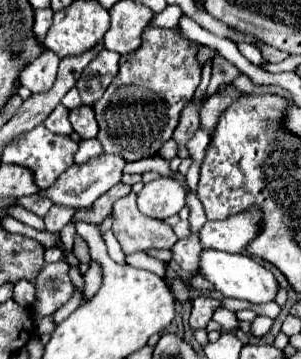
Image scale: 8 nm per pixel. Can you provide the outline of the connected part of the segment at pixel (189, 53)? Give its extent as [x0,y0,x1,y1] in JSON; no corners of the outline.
[93,24,201,162]

